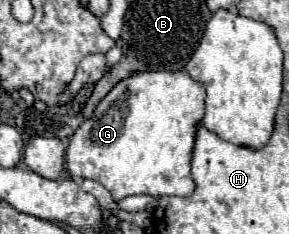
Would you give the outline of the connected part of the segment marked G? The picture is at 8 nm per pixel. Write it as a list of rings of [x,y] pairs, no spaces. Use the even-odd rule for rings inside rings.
[[[145,70],[117,82],[111,92],[97,104],[93,116],[85,120],[73,134],[65,152],[65,164],[71,176],[101,182],[115,202],[131,194],[149,196],[189,196],[195,190],[191,178],[191,158],[197,128],[205,114],[205,90],[185,70]]]

